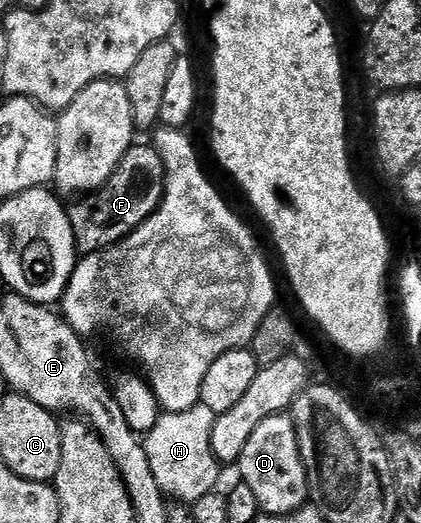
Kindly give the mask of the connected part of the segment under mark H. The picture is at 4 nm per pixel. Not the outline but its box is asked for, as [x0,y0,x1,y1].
[143,405,220,505]

